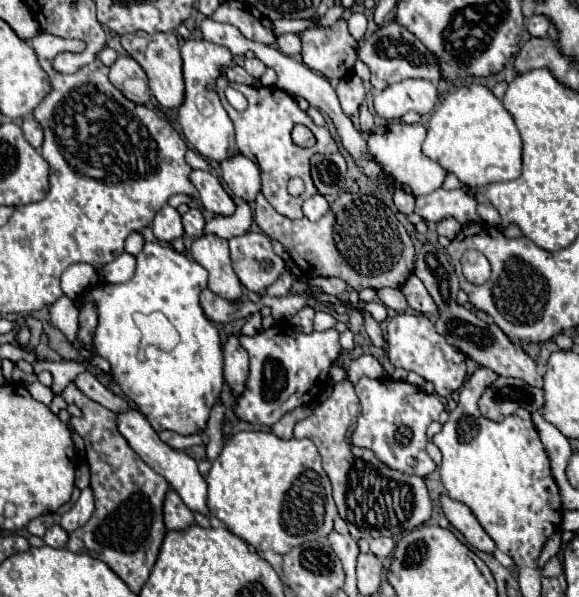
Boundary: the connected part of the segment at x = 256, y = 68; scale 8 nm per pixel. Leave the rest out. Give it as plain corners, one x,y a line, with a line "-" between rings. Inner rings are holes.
247,56
243,68
245,68
247,74
251,74
253,78
261,78
261,76
265,74
265,70
267,70
267,66
265,66
259,58
255,58
255,56

